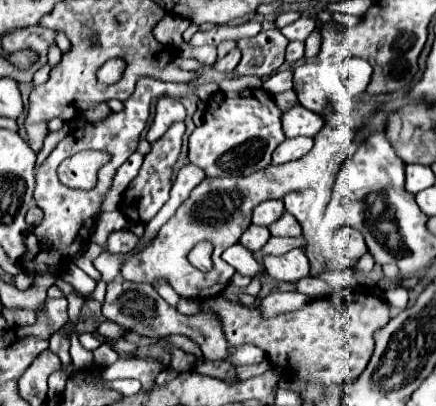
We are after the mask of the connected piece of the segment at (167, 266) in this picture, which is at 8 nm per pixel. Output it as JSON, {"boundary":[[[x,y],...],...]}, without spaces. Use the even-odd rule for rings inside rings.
{"boundary":[[[360,103],[360,111],[350,113],[350,115],[342,115],[338,117],[338,111],[330,111],[324,113],[326,117],[326,125],[324,129],[320,129],[320,133],[316,135],[316,145],[312,147],[310,153],[306,153],[302,159],[298,161],[290,161],[284,165],[270,165],[264,171],[252,173],[248,177],[206,177],[194,191],[192,197],[188,197],[188,201],[184,201],[176,213],[160,227],[156,239],[140,253],[136,253],[134,257],[128,257],[120,269],[120,277],[124,281],[136,281],[136,283],[150,283],[154,285],[158,279],[164,279],[180,297],[184,299],[210,299],[218,293],[222,293],[232,275],[236,273],[220,255],[224,253],[224,249],[228,249],[230,245],[236,245],[242,237],[242,233],[250,227],[252,223],[252,211],[258,203],[268,201],[268,199],[282,199],[292,191],[314,191],[314,201],[317,200],[319,193],[325,193],[325,202],[329,202],[332,194],[332,183],[334,177],[340,169],[340,165],[344,163],[344,159],[348,157],[348,147],[354,141],[354,133],[356,129],[368,119],[370,111],[374,107]],[[200,241],[210,241],[214,245],[214,253],[212,253],[212,263],[214,267],[206,273],[202,273],[200,269],[196,269],[190,261],[188,261],[188,253],[190,249],[194,249],[196,243]]]}

